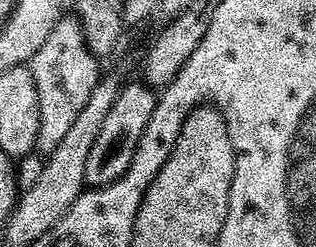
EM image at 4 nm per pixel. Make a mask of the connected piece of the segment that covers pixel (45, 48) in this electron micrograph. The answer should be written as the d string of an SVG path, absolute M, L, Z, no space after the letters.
M63 16L52 32L48 32L48 40L36 48L28 65L32 80L36 80L36 96L40 100L40 132L36 132L34 149L45 156L56 152L61 138L68 133L84 104L88 104L88 96L92 96L92 88L96 88L100 77L100 62L88 48L77 17Z

